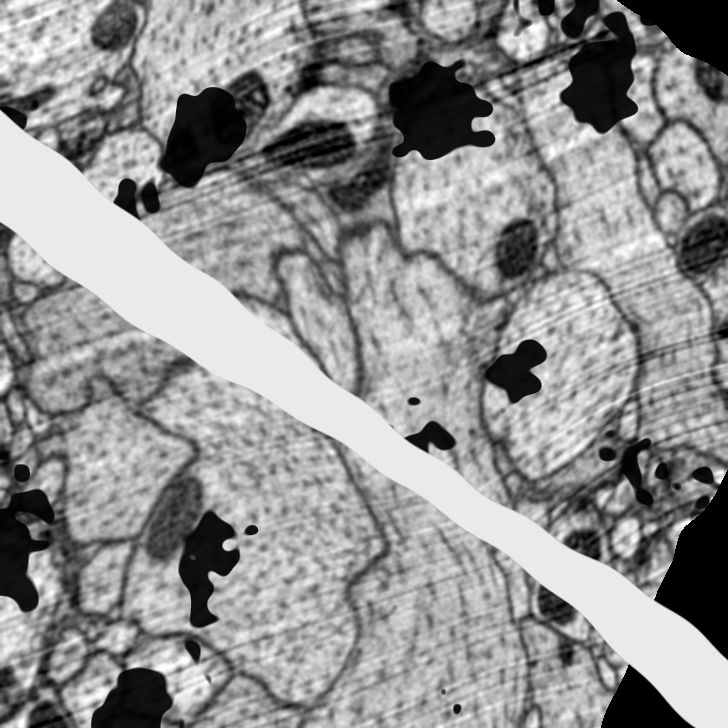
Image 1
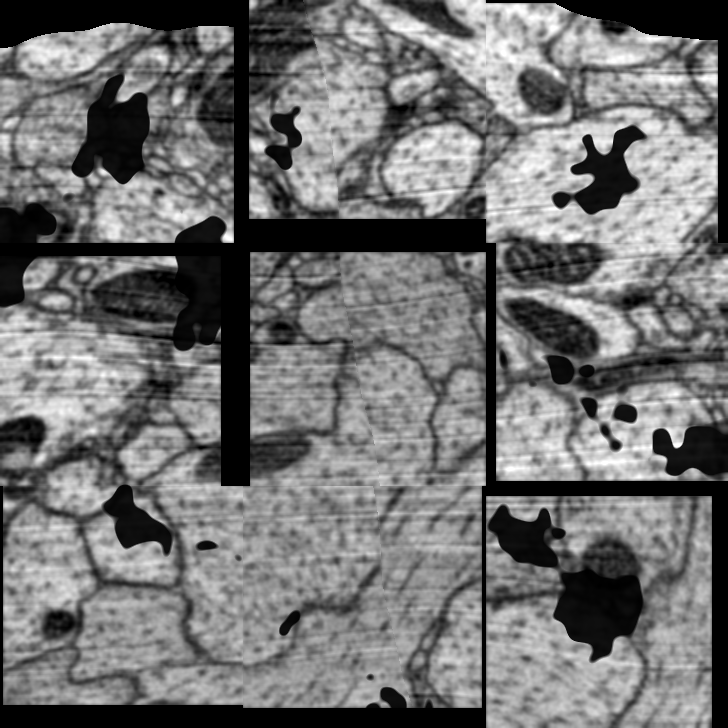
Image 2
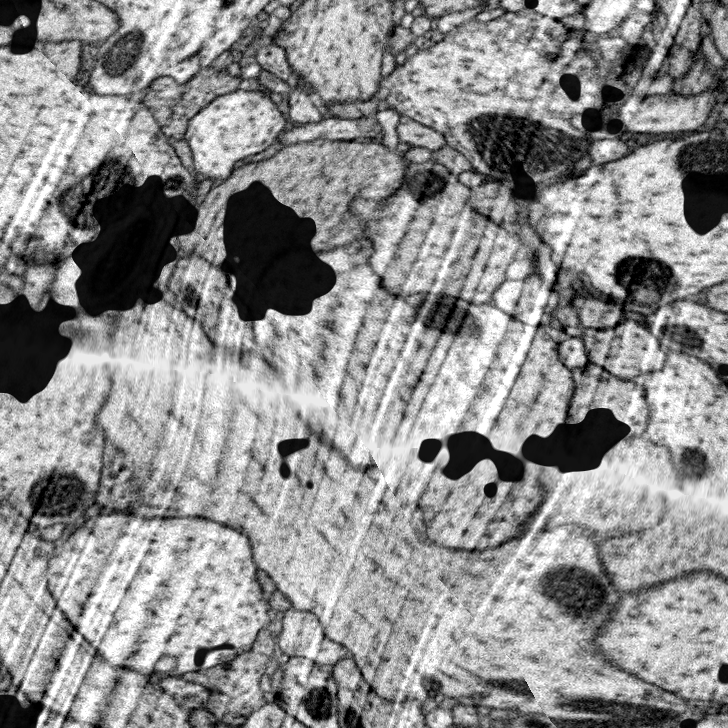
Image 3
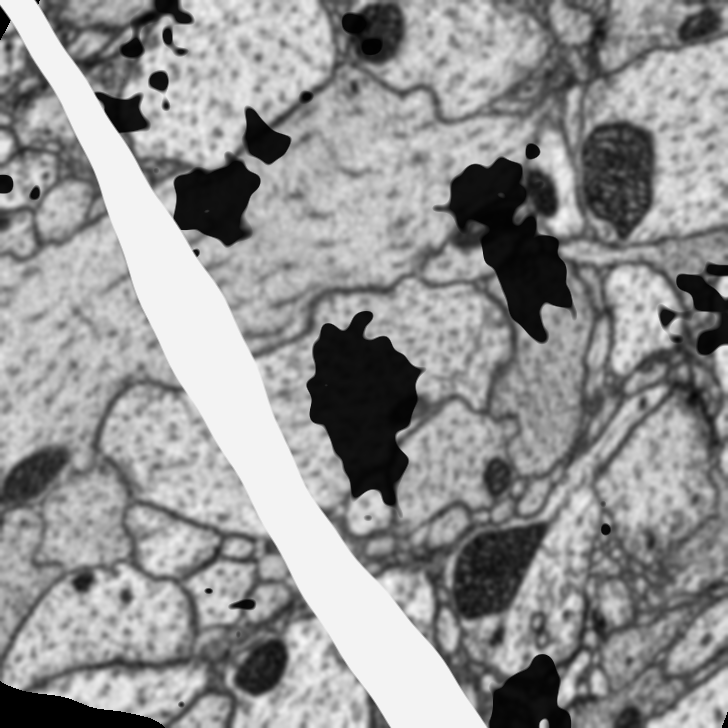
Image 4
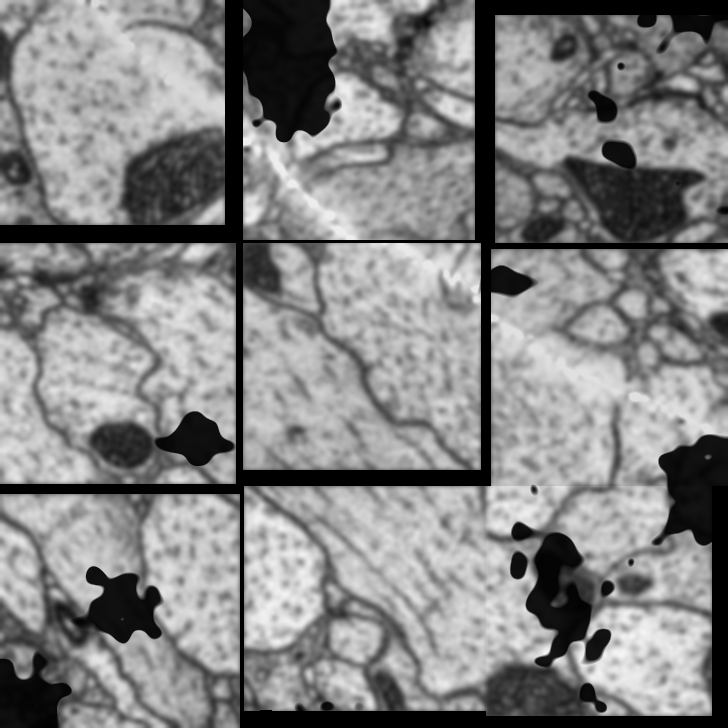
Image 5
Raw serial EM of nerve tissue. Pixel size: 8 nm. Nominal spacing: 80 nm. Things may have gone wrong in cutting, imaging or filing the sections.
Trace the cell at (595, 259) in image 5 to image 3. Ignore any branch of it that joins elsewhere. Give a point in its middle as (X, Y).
(496, 202)

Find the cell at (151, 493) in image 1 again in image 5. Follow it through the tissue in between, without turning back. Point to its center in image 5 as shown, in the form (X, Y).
(530, 266)

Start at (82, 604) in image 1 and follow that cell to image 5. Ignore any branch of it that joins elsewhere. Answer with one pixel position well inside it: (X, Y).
(601, 324)

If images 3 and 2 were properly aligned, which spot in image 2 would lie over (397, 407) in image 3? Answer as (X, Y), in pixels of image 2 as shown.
(335, 492)

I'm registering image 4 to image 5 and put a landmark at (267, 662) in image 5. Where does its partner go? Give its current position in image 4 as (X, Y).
(114, 87)

